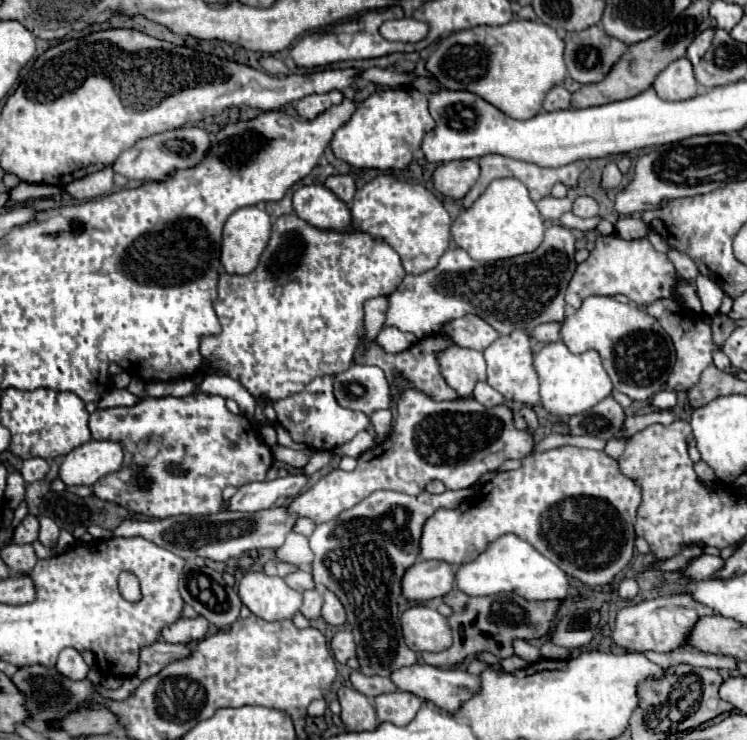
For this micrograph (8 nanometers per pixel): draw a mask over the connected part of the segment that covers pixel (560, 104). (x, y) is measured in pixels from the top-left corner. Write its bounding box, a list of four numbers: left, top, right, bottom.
[544,86,572,112]

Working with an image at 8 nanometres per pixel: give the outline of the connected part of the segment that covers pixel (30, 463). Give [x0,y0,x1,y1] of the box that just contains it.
[20,458,50,484]

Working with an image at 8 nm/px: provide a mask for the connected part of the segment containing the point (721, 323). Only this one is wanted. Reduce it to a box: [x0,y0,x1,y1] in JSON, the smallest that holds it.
[712,312,728,346]

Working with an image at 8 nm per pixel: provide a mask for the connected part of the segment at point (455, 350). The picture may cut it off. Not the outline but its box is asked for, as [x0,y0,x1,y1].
[438,346,487,396]

